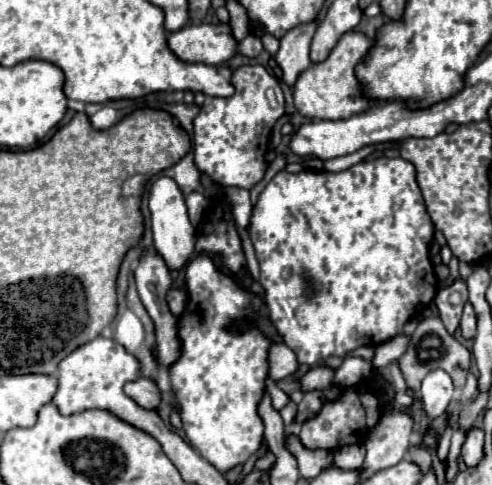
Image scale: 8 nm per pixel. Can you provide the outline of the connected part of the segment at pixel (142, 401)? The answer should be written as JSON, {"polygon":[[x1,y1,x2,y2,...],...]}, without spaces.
{"polygon":[[137,378,137,380,133,380,133,382,127,382,125,386,123,386,123,390,125,390,125,394,129,396,129,398,133,398,139,406,143,406,143,408,149,408,149,410,155,410,157,406,159,406,159,400,161,400,161,396,159,396,159,390,157,390,157,386,155,386,155,382,153,380,149,380,149,378]]}

